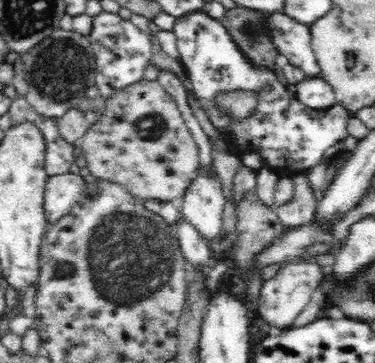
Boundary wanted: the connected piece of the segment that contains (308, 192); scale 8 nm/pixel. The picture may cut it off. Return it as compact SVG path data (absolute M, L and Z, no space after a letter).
M306 172L292 174L294 195L288 203L274 209L283 227L297 226L314 219L320 197L311 187Z

